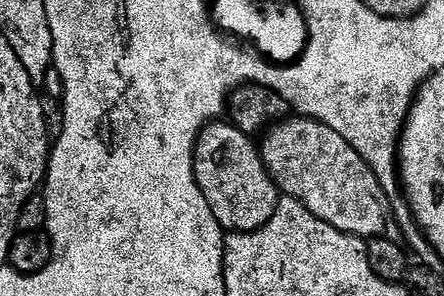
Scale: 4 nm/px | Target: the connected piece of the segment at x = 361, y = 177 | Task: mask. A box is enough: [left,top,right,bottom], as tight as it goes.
[259,116,398,240]

